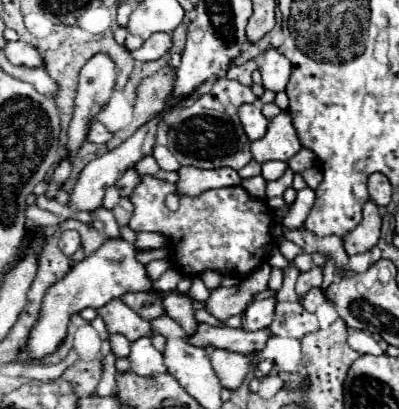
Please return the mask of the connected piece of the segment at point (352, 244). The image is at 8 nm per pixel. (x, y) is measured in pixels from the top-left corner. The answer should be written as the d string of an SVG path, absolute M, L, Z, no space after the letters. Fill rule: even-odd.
M368 200L362 208L362 214L364 214L362 222L344 238L344 250L348 252L348 256L368 252L370 248L376 246L380 238L382 218L378 214L378 206L372 200Z

